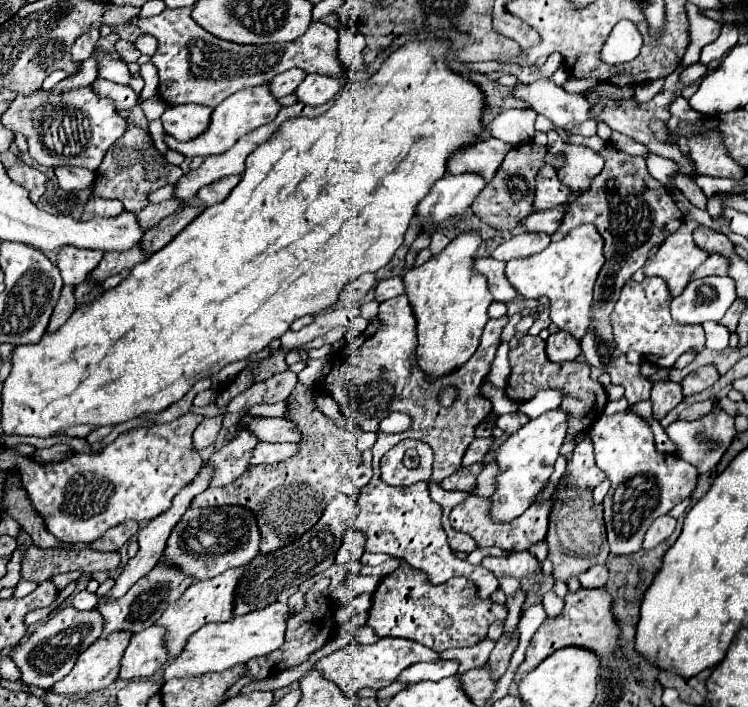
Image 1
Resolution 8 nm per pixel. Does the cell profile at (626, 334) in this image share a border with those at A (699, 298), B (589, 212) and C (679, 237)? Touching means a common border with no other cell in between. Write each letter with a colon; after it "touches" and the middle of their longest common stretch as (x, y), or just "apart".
A: touches (676, 320)
B: touches (610, 320)
C: touches (664, 281)

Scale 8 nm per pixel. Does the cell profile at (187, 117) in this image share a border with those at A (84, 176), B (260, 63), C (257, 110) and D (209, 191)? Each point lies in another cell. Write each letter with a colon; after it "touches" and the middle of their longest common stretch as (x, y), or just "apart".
A: apart
B: touches (192, 102)
C: touches (192, 138)
D: apart

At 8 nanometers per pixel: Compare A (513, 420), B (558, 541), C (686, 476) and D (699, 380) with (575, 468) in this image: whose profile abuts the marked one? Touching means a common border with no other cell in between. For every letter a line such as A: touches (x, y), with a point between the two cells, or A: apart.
A: apart
B: touches (579, 487)
C: touches (595, 458)
D: apart

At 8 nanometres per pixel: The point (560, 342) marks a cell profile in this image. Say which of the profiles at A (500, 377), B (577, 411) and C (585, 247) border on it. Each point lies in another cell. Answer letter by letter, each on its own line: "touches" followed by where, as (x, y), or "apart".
A: apart
B: touches (552, 360)
C: touches (570, 333)

